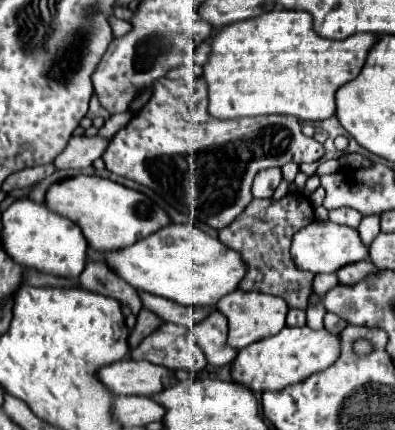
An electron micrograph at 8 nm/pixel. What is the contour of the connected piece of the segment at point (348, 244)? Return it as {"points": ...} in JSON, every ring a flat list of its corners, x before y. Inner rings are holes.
{"points":[[314,221,314,223,302,227,292,237,290,255,292,255,292,261,294,261,296,269,310,271,310,273,318,275,318,273,336,273,344,265,350,265,350,263,366,259,368,249,362,245,360,235,358,235,356,229,336,225,332,221]]}

